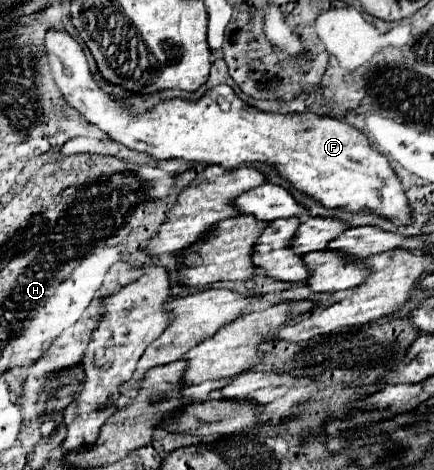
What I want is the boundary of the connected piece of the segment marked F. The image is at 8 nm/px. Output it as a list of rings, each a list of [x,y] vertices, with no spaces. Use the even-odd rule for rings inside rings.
[[[47,31],[45,39],[47,55],[49,55],[49,67],[55,77],[55,83],[59,85],[63,97],[71,107],[75,107],[89,123],[97,125],[101,131],[105,131],[113,141],[141,151],[149,153],[157,159],[187,159],[195,163],[211,163],[211,165],[221,165],[225,169],[235,169],[243,163],[267,163],[271,165],[283,179],[293,183],[293,187],[315,201],[319,201],[327,209],[347,209],[351,213],[361,213],[369,211],[379,217],[385,217],[393,221],[395,225],[409,225],[413,219],[413,211],[409,207],[409,199],[405,195],[405,189],[389,165],[387,157],[381,155],[367,135],[355,127],[351,127],[345,121],[331,119],[331,117],[319,117],[313,113],[289,113],[289,115],[273,115],[273,113],[263,113],[255,107],[249,107],[243,103],[229,85],[217,85],[211,87],[205,97],[199,101],[183,101],[183,99],[173,99],[161,103],[157,109],[137,115],[125,107],[123,101],[115,101],[107,97],[99,85],[95,83],[93,75],[89,73],[89,65],[85,59],[83,49],[79,43],[67,35],[65,31]]]

